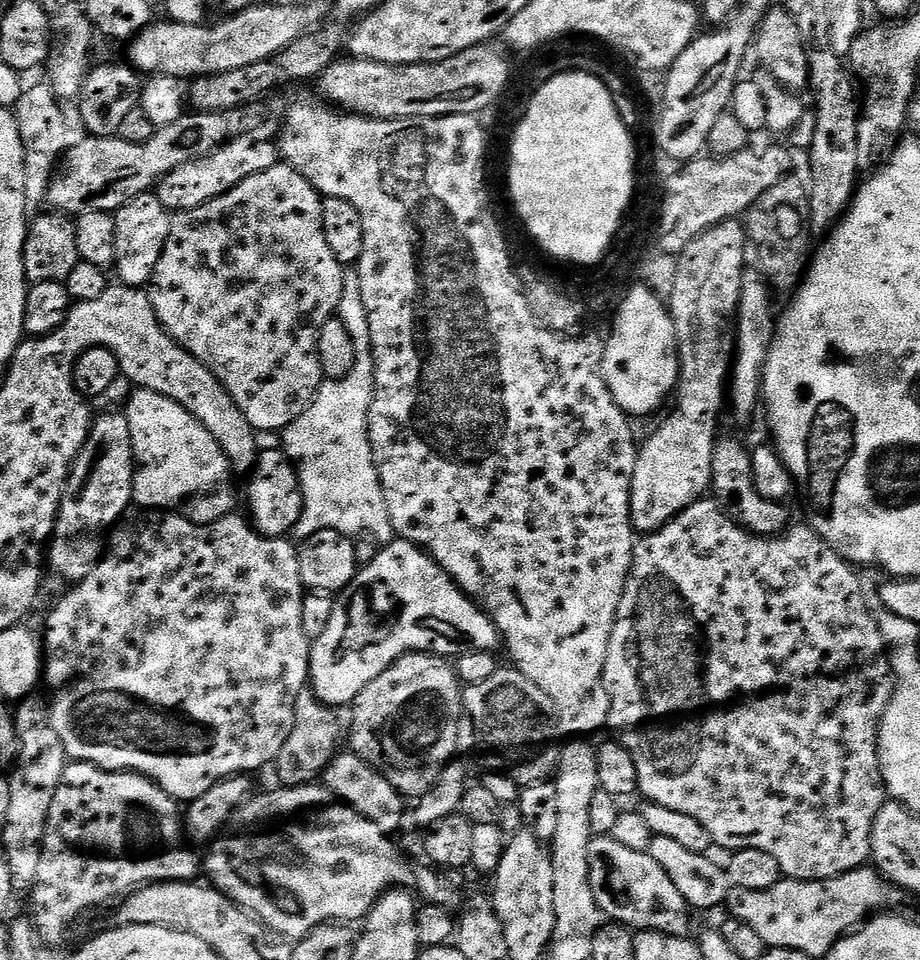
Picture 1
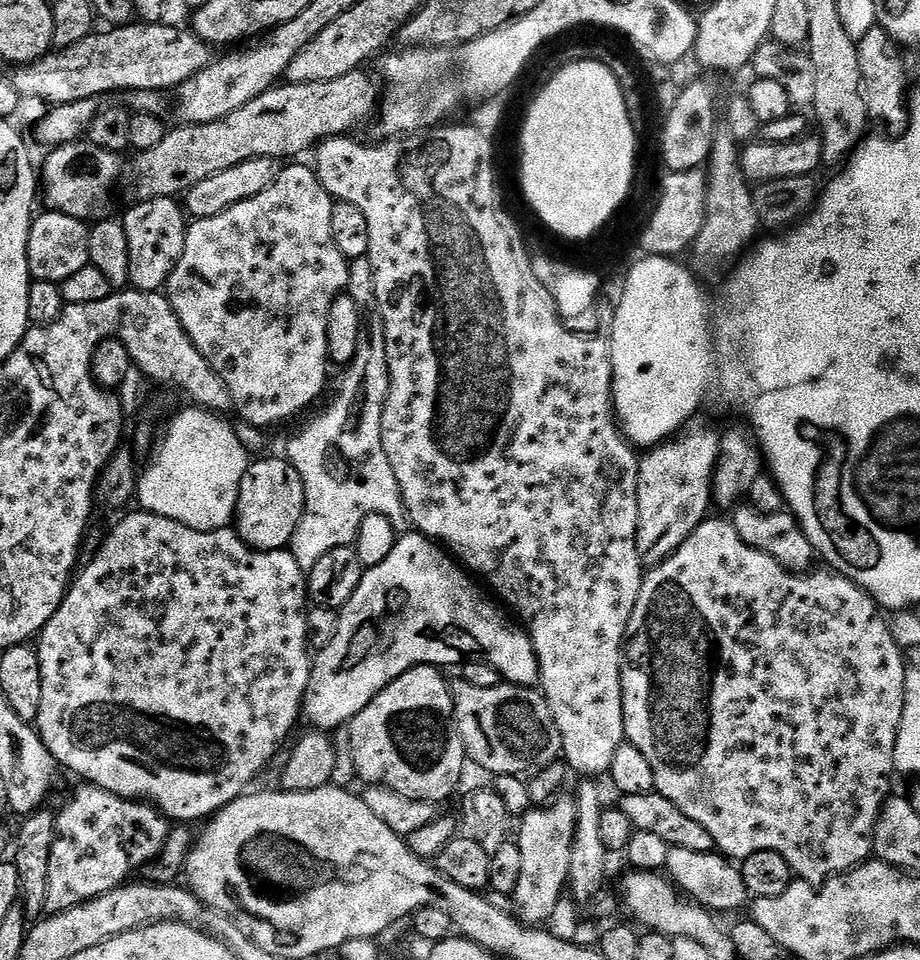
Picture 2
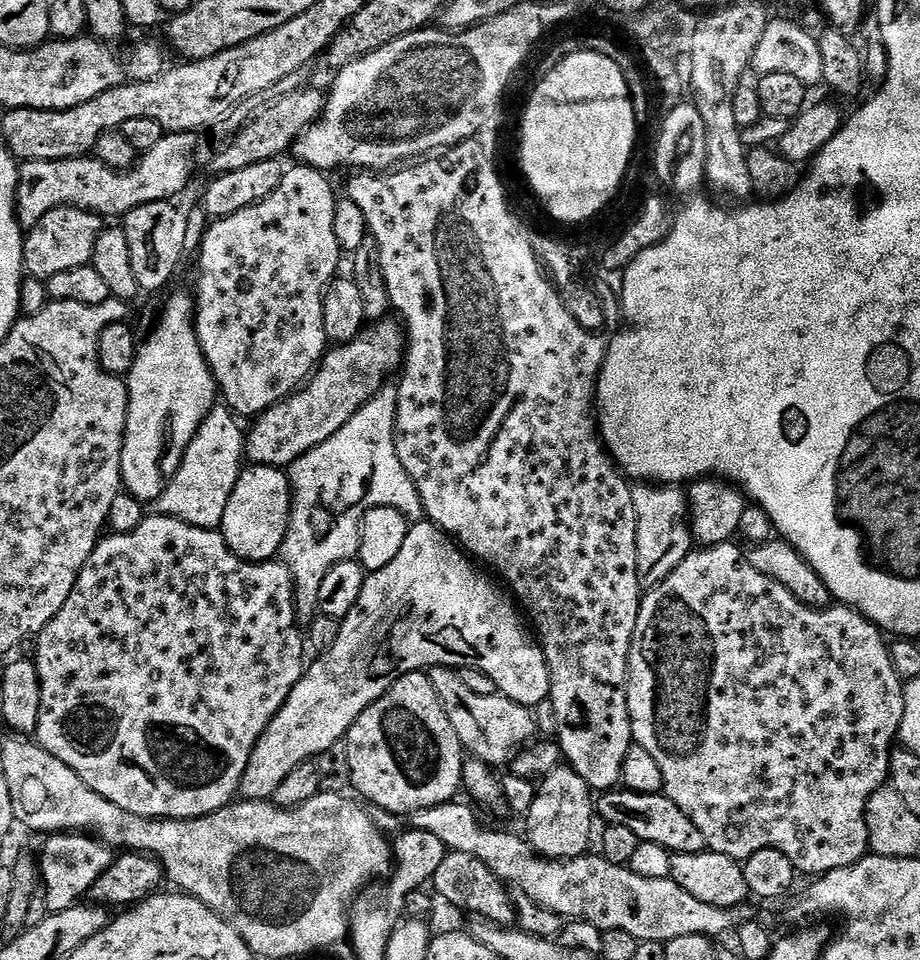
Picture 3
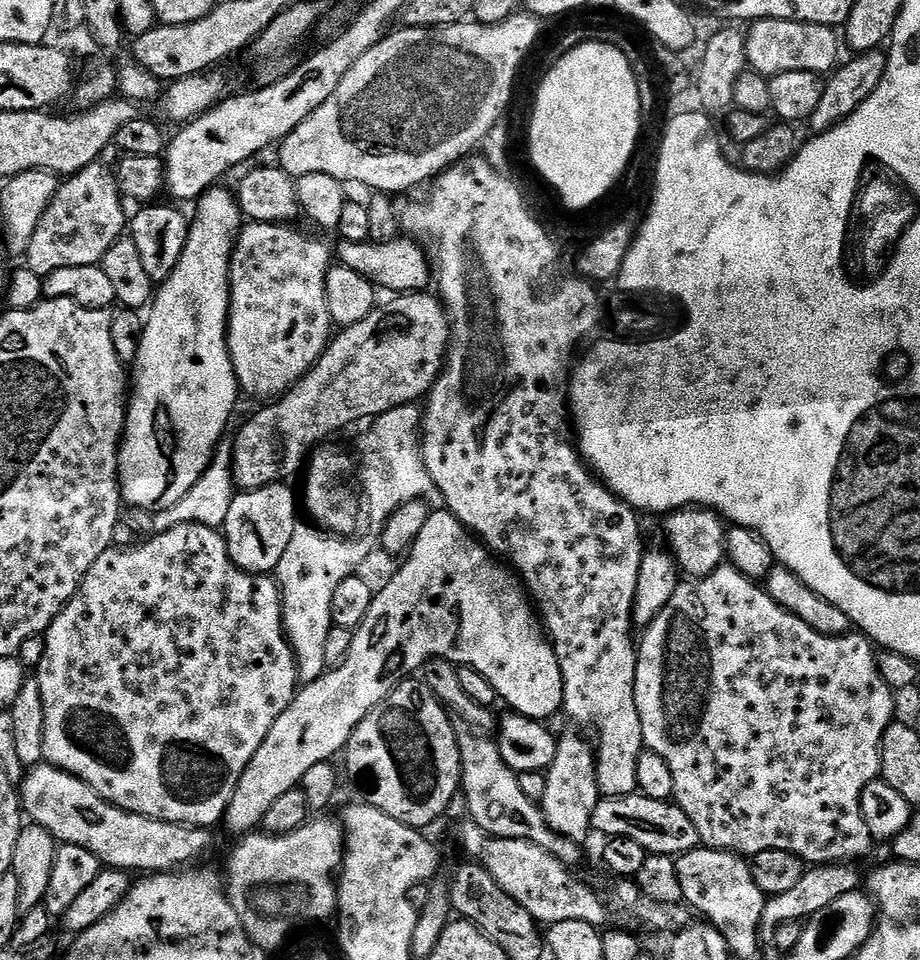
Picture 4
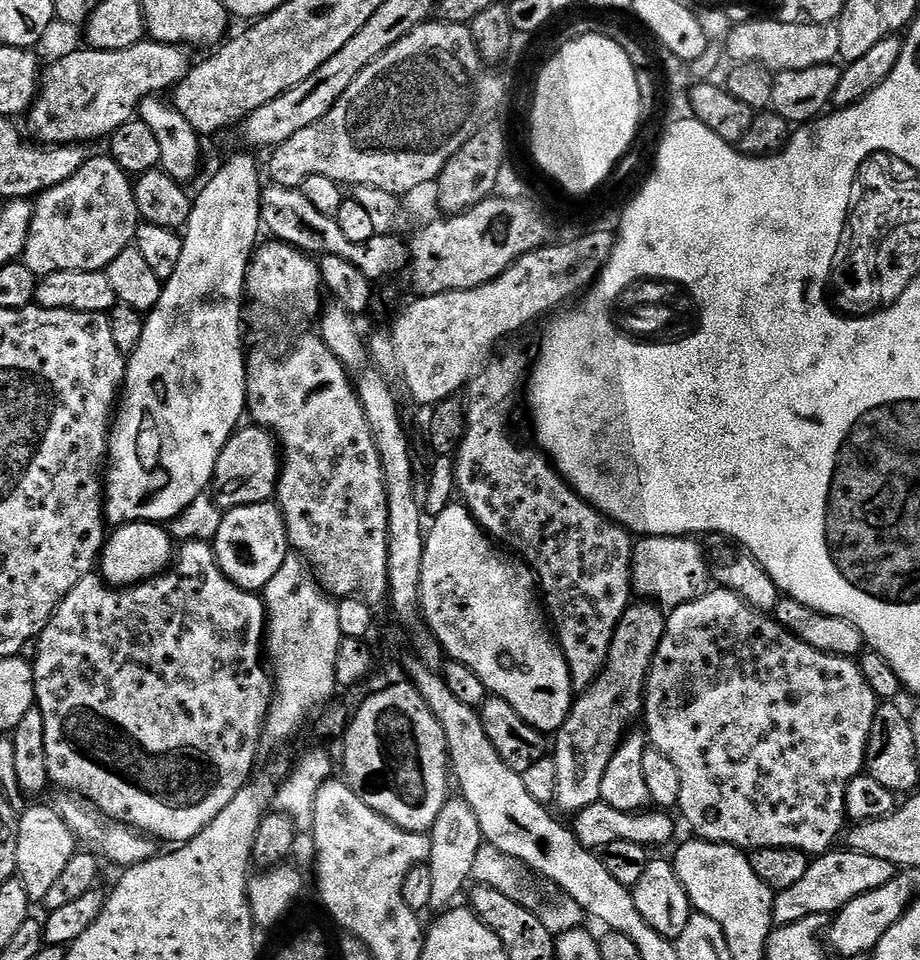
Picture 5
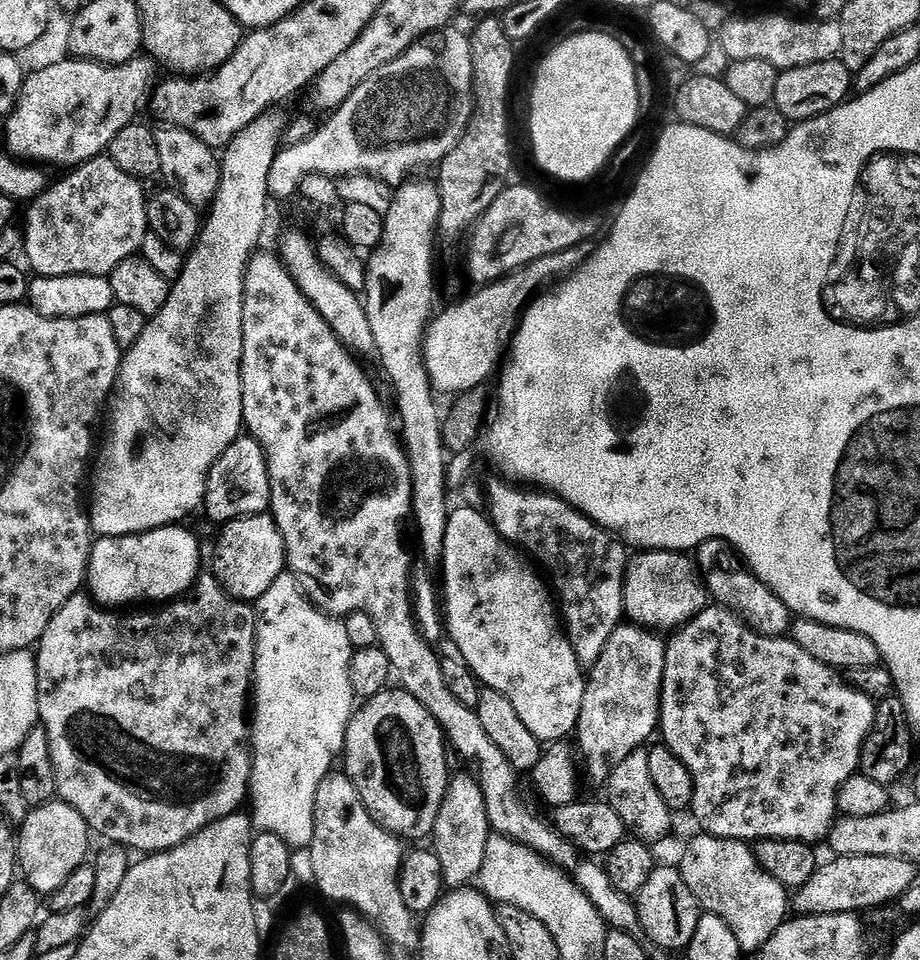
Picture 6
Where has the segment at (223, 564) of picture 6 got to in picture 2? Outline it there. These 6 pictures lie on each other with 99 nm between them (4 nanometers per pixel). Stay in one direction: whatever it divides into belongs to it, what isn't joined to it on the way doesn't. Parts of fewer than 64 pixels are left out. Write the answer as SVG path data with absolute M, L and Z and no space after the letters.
M266 457L249 463L243 475L234 528L251 548L269 552L272 549L285 549L291 543L294 530L304 512L305 490L301 475L285 457Z

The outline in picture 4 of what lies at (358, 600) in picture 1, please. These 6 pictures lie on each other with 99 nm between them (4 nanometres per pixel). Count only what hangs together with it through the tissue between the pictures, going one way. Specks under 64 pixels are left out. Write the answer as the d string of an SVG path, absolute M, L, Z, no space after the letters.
M447 510L429 511L426 518L426 524L422 527L421 533L418 534L412 547L408 549L403 557L404 565L385 582L381 588L373 595L370 606L366 610L366 614L362 618L362 622L352 633L352 641L349 650L344 655L344 659L335 666L329 667L323 675L316 680L305 683L296 693L290 706L286 708L275 720L274 725L270 726L270 734L266 734L266 738L258 750L254 750L254 758L250 758L250 762L246 766L246 770L242 770L242 778L238 778L238 786L234 786L234 794L230 798L228 808L224 812L223 823L228 824L228 828L235 834L250 834L261 827L266 812L274 802L291 791L297 786L303 785L304 776L308 770L319 764L329 763L333 758L345 751L350 742L350 738L354 734L354 730L358 726L358 722L362 722L362 718L366 718L366 714L374 706L378 706L386 697L393 692L400 684L401 680L411 677L413 674L419 673L423 669L426 661L430 659L448 660L450 663L461 668L470 667L482 674L490 682L490 686L496 691L497 697L501 701L505 700L509 704L507 706L513 713L525 716L528 719L548 722L555 712L559 713L564 706L564 675L558 666L558 658L556 651L552 649L552 645L546 635L545 629L542 627L541 621L538 619L537 613L534 611L533 605L530 603L529 597L526 595L526 589L519 579L473 533L465 528L453 512Z

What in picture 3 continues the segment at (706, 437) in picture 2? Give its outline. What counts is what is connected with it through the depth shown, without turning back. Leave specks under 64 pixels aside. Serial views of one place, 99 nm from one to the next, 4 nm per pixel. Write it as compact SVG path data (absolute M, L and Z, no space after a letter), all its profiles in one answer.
M640 482L633 487L636 511L636 553L641 589L655 588L662 583L693 551L694 541L688 519L688 497L680 486L657 486Z

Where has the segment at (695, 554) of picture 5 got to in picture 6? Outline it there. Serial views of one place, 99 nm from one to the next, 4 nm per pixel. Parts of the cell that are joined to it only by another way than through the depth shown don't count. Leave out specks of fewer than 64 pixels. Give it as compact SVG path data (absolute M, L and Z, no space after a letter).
M654 550L633 555L624 572L625 617L637 628L651 630L656 634L675 633L709 607L708 589L699 574L693 557L683 552Z

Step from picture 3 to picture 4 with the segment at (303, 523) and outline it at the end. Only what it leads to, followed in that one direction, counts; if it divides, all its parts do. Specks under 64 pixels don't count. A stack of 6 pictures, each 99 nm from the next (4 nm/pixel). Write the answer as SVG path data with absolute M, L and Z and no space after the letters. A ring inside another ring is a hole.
M403 404L373 419L373 424L358 440L358 472L360 468L360 494L364 503L366 522L376 528L383 527L398 507L414 500L423 500L433 511L444 508L444 495L426 470L422 461L420 441L423 423L421 407ZM315 526L297 527L274 571L284 604L284 634L296 656L296 671L304 682L316 680L326 671L326 636L333 628L330 598L338 582L361 571L368 548L357 538L329 534Z

